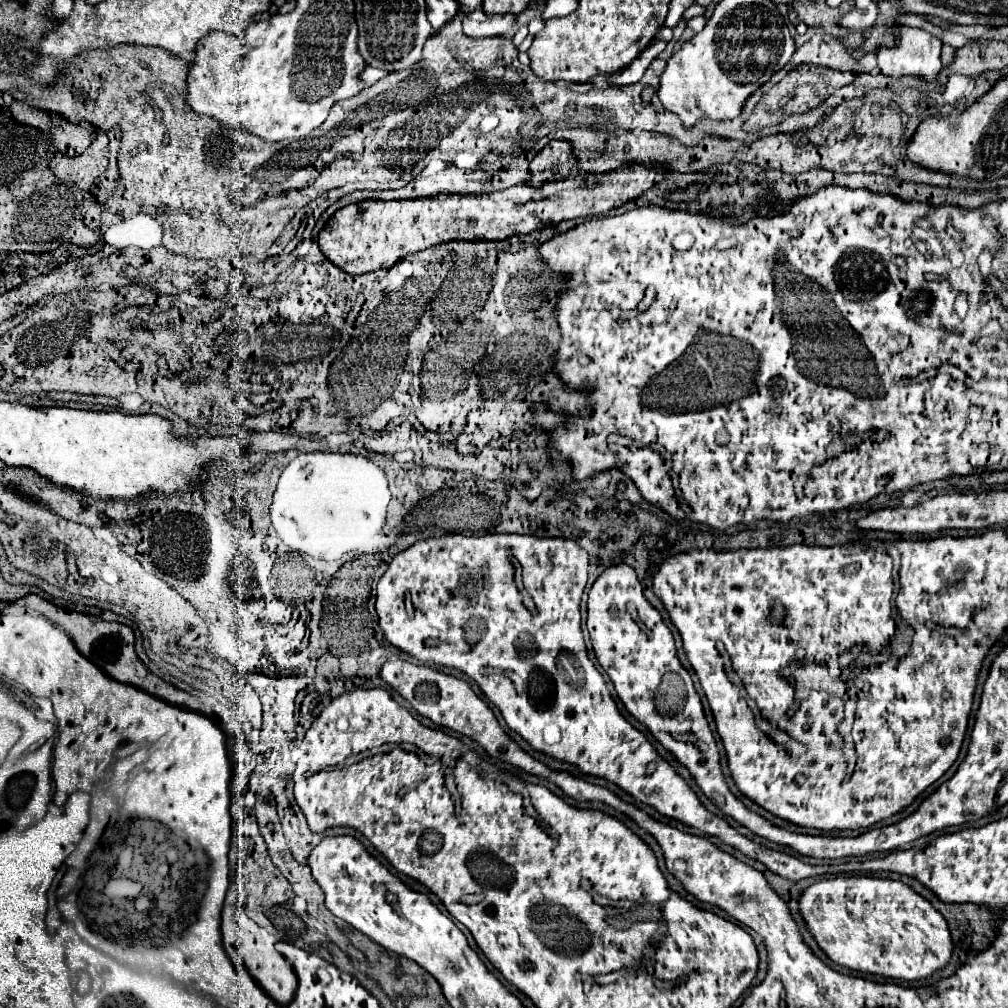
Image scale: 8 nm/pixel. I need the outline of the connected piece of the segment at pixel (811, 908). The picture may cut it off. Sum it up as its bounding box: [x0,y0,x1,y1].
[800,876,954,982]

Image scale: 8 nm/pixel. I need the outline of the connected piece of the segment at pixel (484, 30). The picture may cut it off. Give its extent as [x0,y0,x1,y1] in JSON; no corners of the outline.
[462,10,516,38]

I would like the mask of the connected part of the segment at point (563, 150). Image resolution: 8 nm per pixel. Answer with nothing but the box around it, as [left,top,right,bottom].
[530,140,580,186]

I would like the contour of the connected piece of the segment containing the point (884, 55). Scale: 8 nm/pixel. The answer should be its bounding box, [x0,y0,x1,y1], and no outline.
[876,26,942,80]

